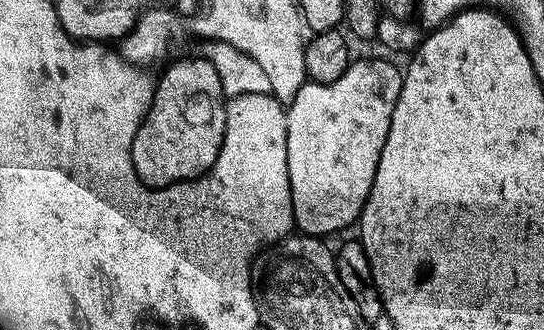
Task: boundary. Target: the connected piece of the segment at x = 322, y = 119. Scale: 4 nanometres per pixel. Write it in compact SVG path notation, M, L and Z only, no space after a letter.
M352 60L341 79L328 85L308 80L286 106L291 202L296 226L304 234L323 239L326 233L339 233L346 225L354 226L358 222L377 175L377 163L381 163L385 139L389 139L393 111L402 86L403 73L393 62Z

